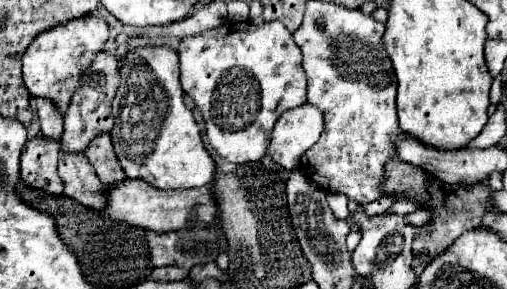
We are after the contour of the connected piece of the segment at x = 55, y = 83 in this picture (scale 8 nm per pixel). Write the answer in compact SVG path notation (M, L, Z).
M82 16L68 20L64 24L46 28L32 40L22 56L22 72L24 84L32 96L44 96L56 102L60 112L66 112L68 100L74 88L80 82L80 74L92 62L92 56L104 50L104 42L108 40L108 24L98 16Z

